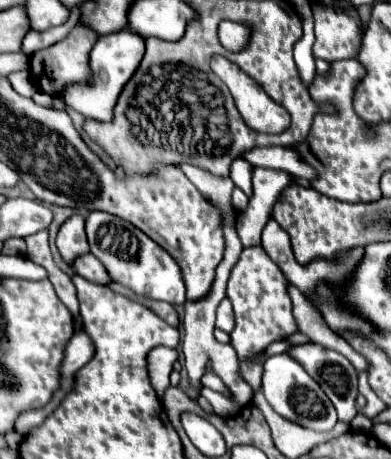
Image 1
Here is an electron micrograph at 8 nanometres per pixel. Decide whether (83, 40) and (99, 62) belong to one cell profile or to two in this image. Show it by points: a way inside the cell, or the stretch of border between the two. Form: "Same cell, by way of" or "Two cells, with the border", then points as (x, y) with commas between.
Two cells, with the border (59, 96), (65, 84), (91, 80), (88, 57), (99, 36)

